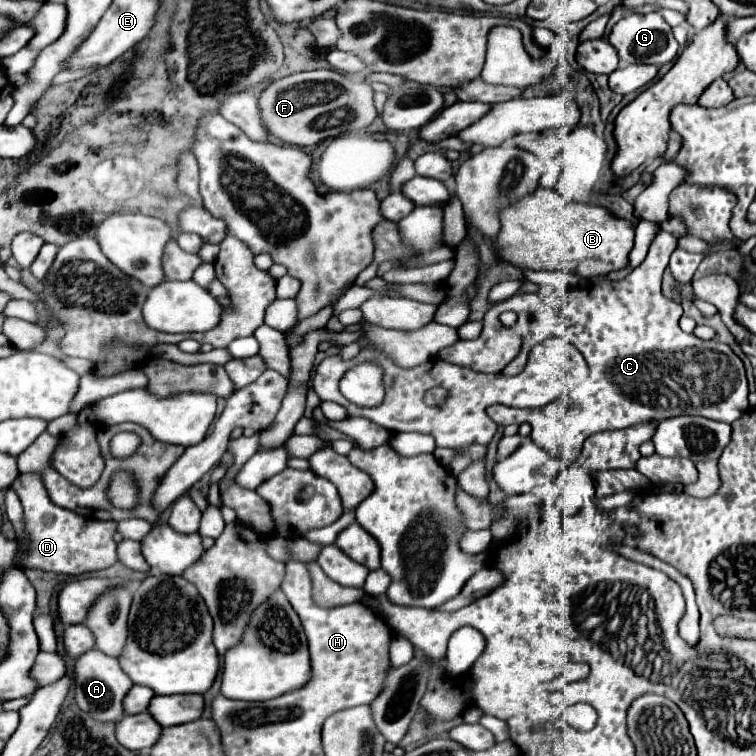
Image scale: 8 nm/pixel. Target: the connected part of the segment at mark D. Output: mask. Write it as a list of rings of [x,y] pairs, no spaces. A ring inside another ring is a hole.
[[[26,473],[20,475],[12,483],[14,491],[18,493],[24,509],[24,533],[26,541],[24,547],[18,543],[18,555],[14,565],[20,569],[42,569],[62,575],[82,575],[90,571],[100,571],[118,561],[116,557],[116,541],[112,535],[116,533],[116,521],[100,521],[100,519],[86,519],[76,515],[74,511],[66,511],[62,507],[52,505],[48,499],[46,489],[38,475]]]

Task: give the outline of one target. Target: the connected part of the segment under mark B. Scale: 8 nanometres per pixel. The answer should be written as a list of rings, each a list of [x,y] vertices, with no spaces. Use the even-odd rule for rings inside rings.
[[[538,187],[536,193],[504,207],[498,217],[502,225],[496,235],[496,253],[521,270],[574,271],[584,279],[594,279],[624,269],[634,245],[630,221],[614,217],[602,205],[568,201],[554,189]]]

